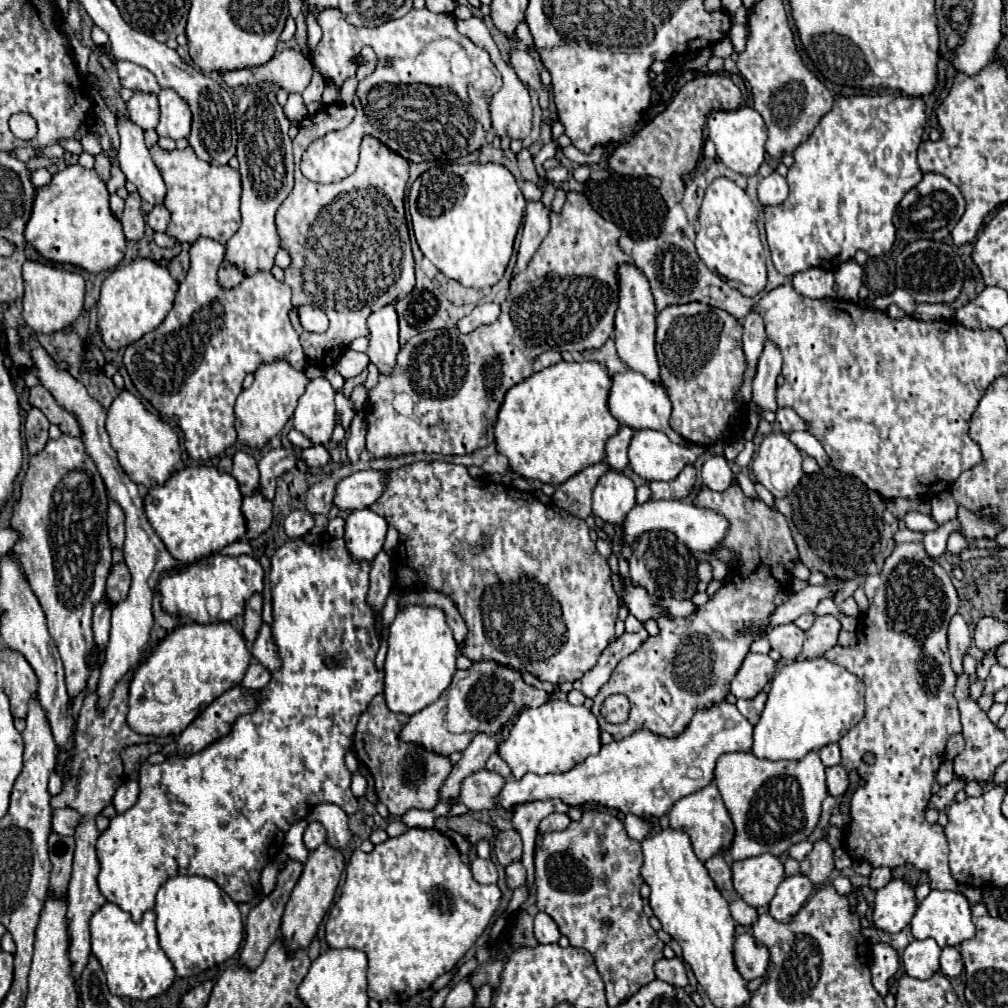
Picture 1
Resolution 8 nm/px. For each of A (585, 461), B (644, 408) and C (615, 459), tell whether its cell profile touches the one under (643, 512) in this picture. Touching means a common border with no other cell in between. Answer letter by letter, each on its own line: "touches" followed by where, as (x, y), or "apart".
A: apart
B: apart
C: apart

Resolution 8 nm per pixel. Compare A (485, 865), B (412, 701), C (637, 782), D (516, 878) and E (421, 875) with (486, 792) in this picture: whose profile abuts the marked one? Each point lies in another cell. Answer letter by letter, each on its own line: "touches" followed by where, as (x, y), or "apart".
A: apart
B: apart
C: touches (497, 793)
D: apart
E: apart

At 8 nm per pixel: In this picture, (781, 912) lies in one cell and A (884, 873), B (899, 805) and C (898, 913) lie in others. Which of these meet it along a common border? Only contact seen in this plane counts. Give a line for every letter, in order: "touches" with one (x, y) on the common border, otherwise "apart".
A: apart
B: apart
C: apart

